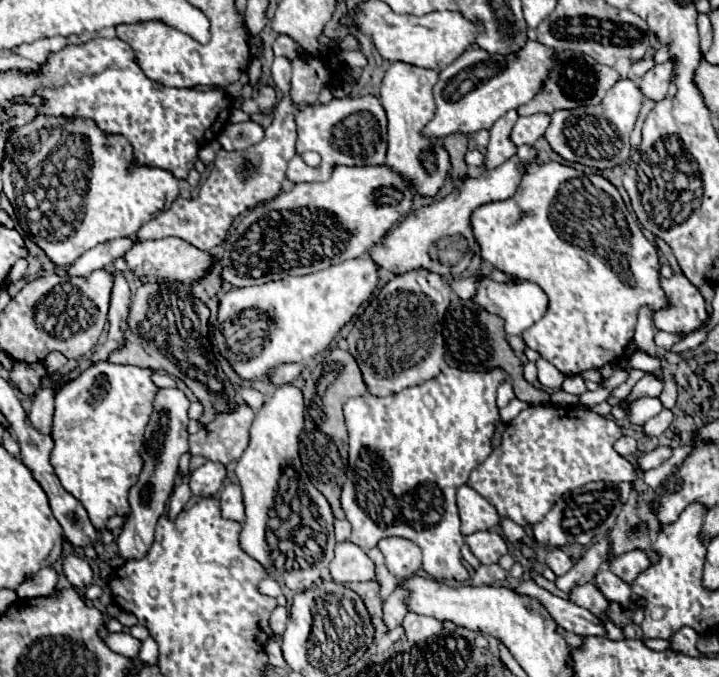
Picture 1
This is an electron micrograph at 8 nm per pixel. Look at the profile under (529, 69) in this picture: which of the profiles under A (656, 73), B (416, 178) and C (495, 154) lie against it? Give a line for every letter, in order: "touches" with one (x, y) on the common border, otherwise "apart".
A: apart
B: touches (433, 112)
C: touches (501, 116)

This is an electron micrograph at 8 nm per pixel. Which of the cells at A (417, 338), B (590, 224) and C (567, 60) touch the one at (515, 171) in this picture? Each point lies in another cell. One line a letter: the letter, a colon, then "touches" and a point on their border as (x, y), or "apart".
A: touches (421, 268)
B: touches (493, 201)
C: apart

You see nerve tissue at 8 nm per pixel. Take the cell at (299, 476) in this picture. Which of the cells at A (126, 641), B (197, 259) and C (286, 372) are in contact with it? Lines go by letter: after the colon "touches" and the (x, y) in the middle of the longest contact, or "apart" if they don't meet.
A: apart
B: apart
C: touches (284, 384)

